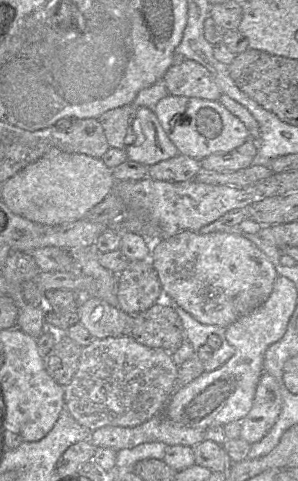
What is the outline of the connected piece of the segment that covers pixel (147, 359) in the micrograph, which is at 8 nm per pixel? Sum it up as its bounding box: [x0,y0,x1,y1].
[64,335,178,431]

